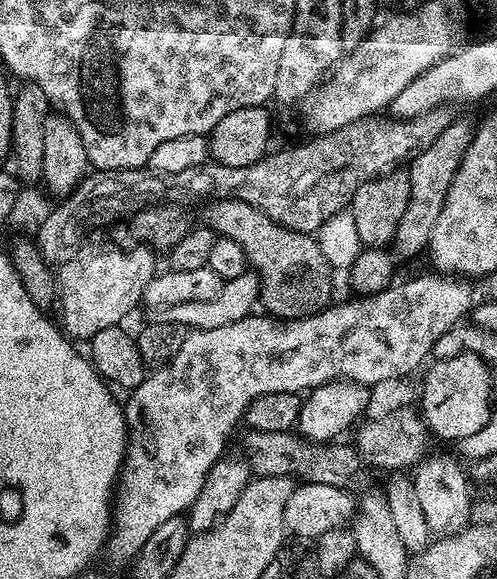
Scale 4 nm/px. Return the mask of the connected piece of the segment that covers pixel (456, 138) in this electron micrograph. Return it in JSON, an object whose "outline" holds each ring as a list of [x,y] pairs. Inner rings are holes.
{"outline":[[[454,119],[426,151],[422,151],[417,157],[413,157],[408,170],[408,210],[402,215],[400,222],[396,224],[394,238],[394,250],[400,257],[416,257],[425,252],[430,243],[430,234],[434,232],[434,223],[438,223],[438,215],[446,203],[446,191],[450,191],[450,183],[454,183],[454,175],[462,163],[462,155],[472,142],[474,132],[473,122]]]}

